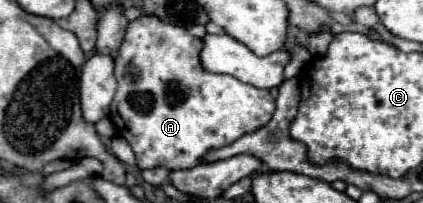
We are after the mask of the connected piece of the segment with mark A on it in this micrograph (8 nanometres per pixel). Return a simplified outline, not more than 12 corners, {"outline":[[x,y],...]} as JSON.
{"outline":[[141,16],[109,118],[141,170],[193,168],[265,126],[269,90],[205,72]]}

